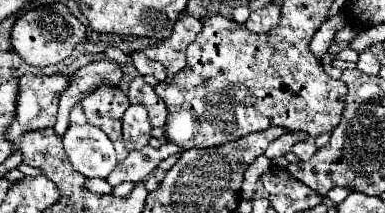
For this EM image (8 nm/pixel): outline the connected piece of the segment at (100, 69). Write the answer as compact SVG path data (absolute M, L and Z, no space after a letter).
M99 60L79 68L71 76L71 84L63 90L59 102L59 114L53 130L63 136L69 128L69 112L75 104L79 104L85 96L89 96L97 86L117 86L123 78L123 70L119 64L109 60Z

